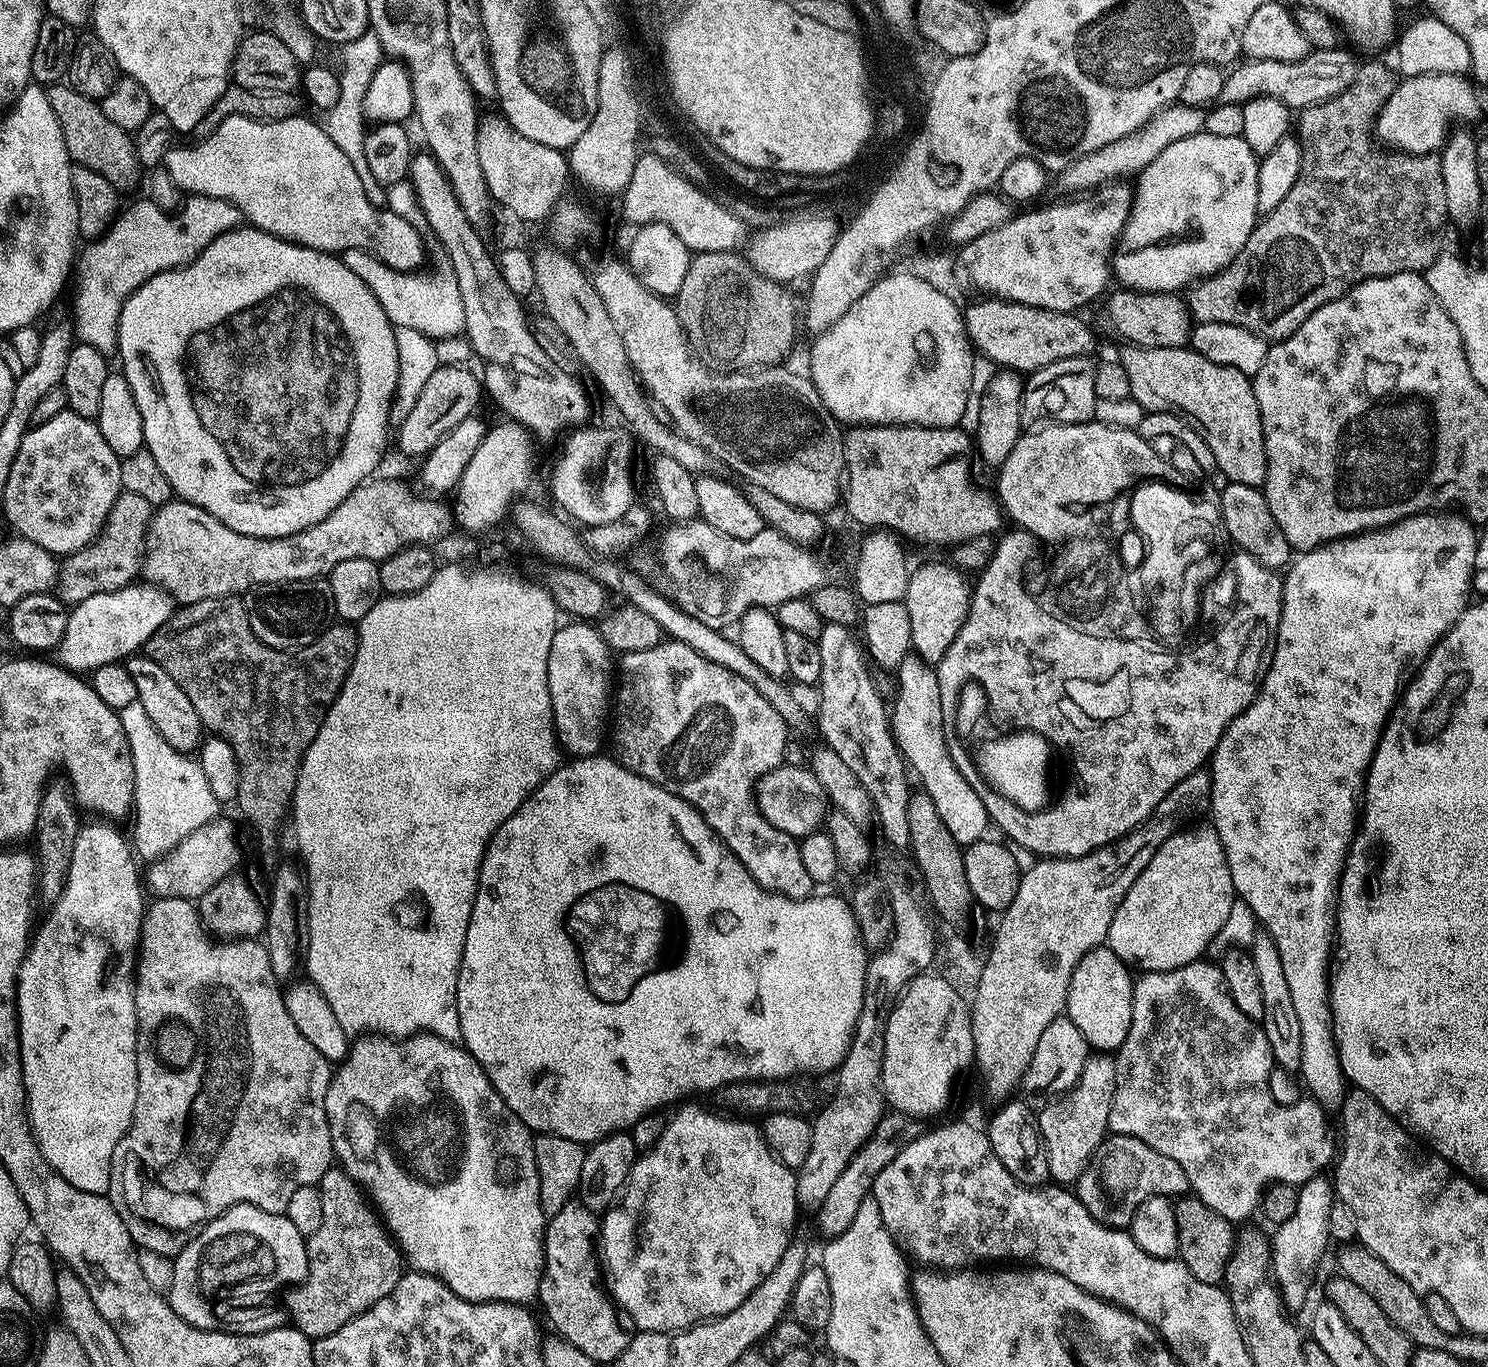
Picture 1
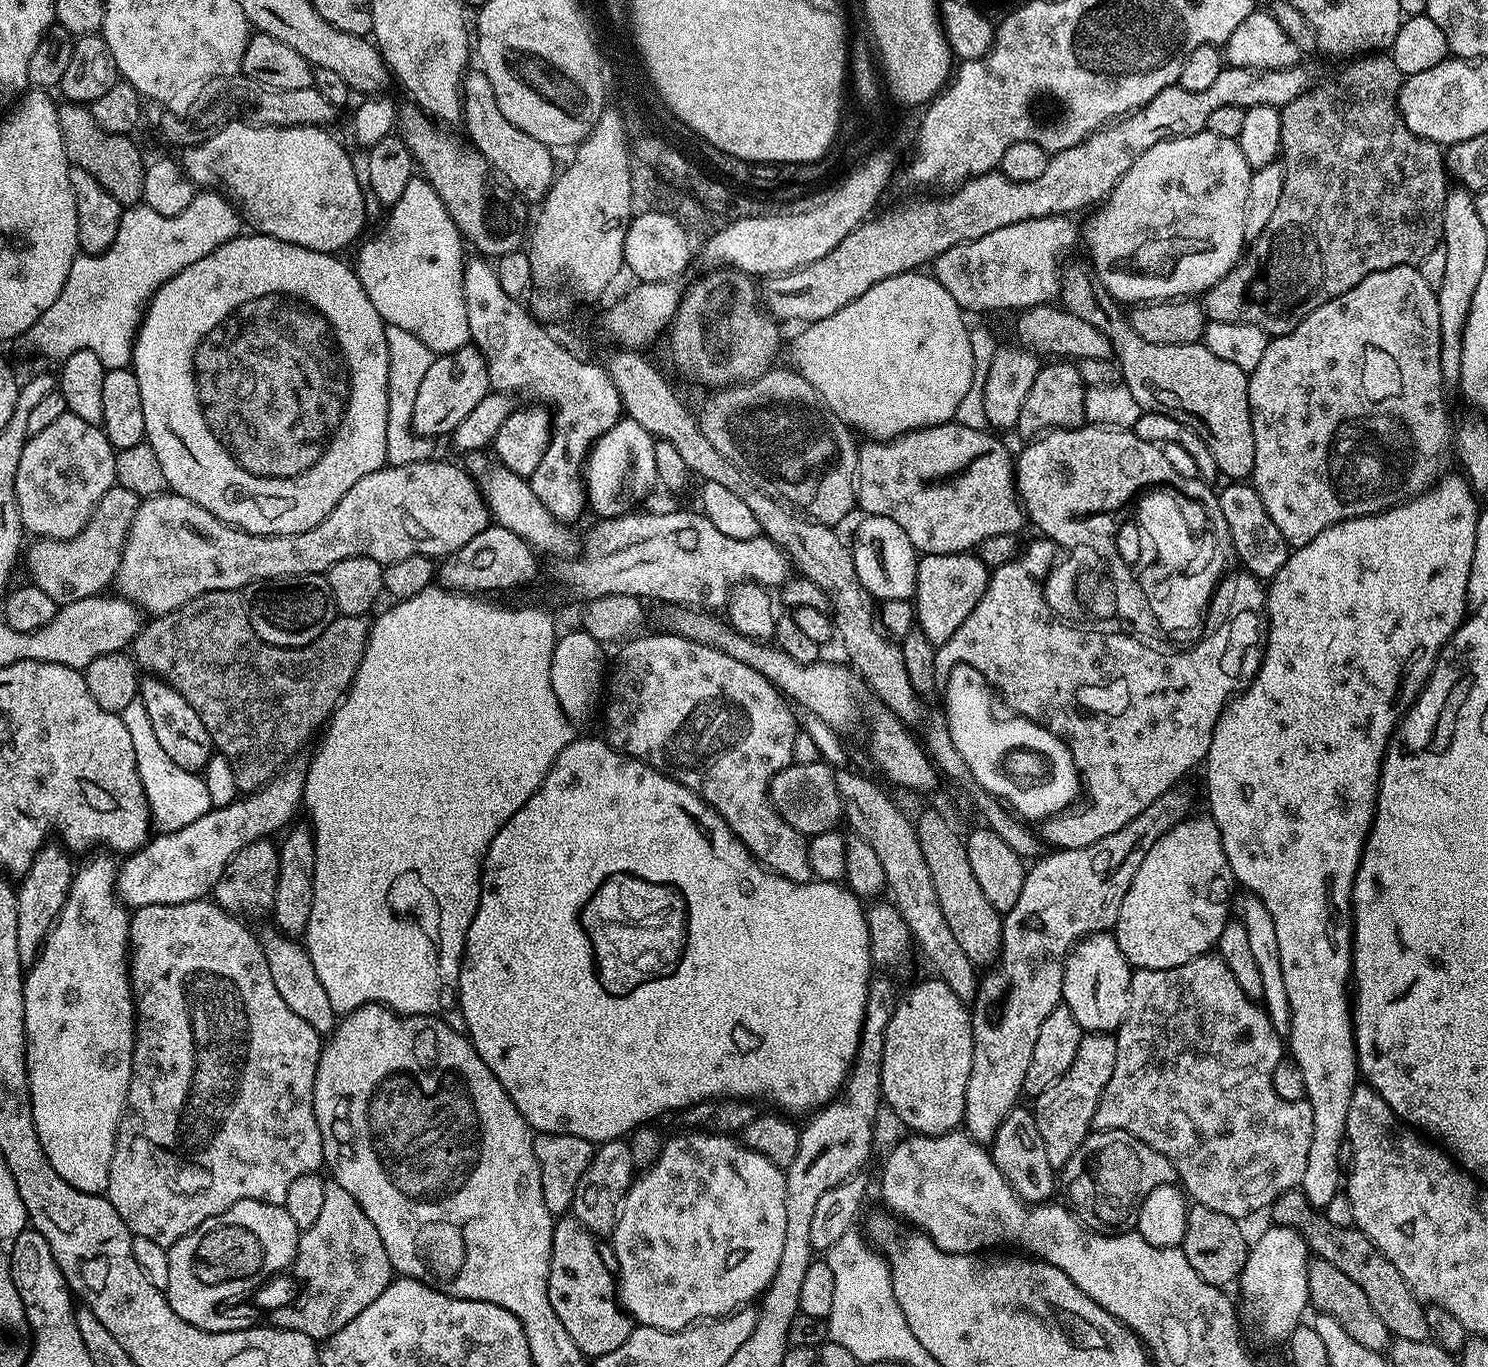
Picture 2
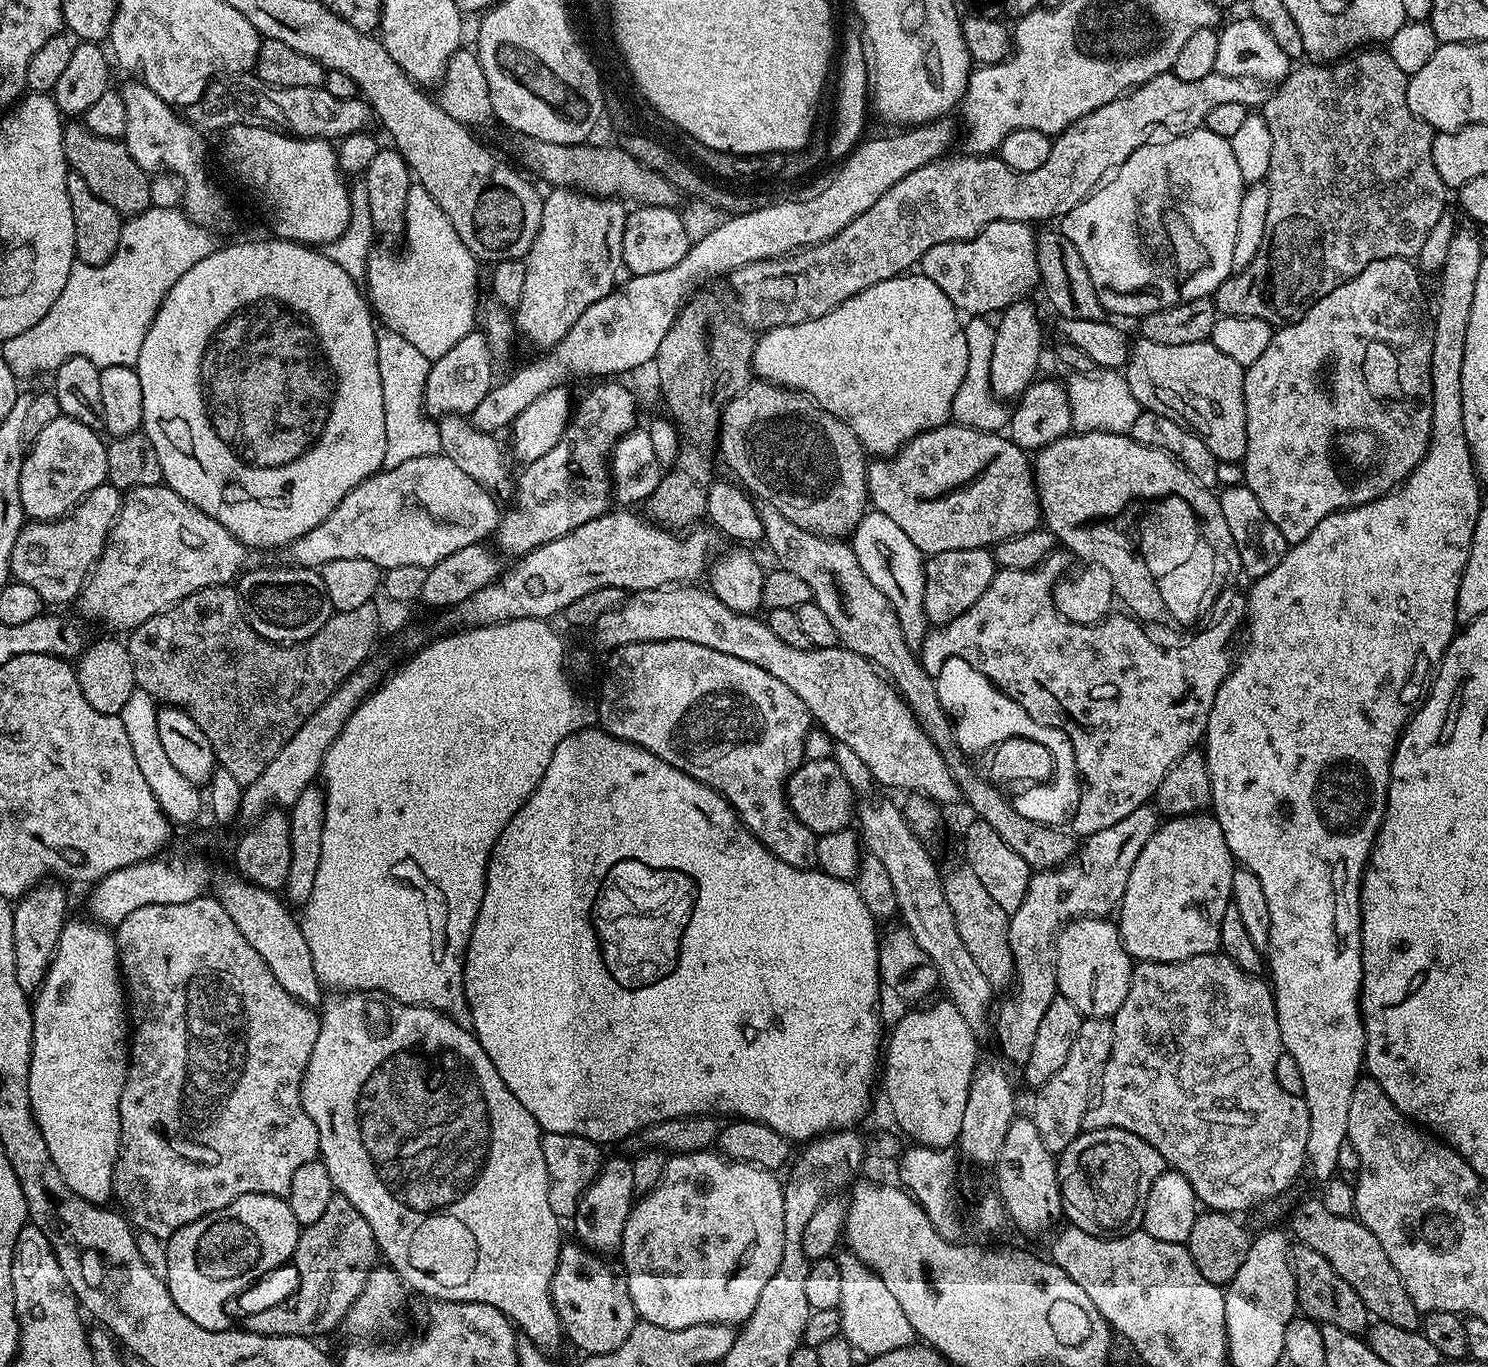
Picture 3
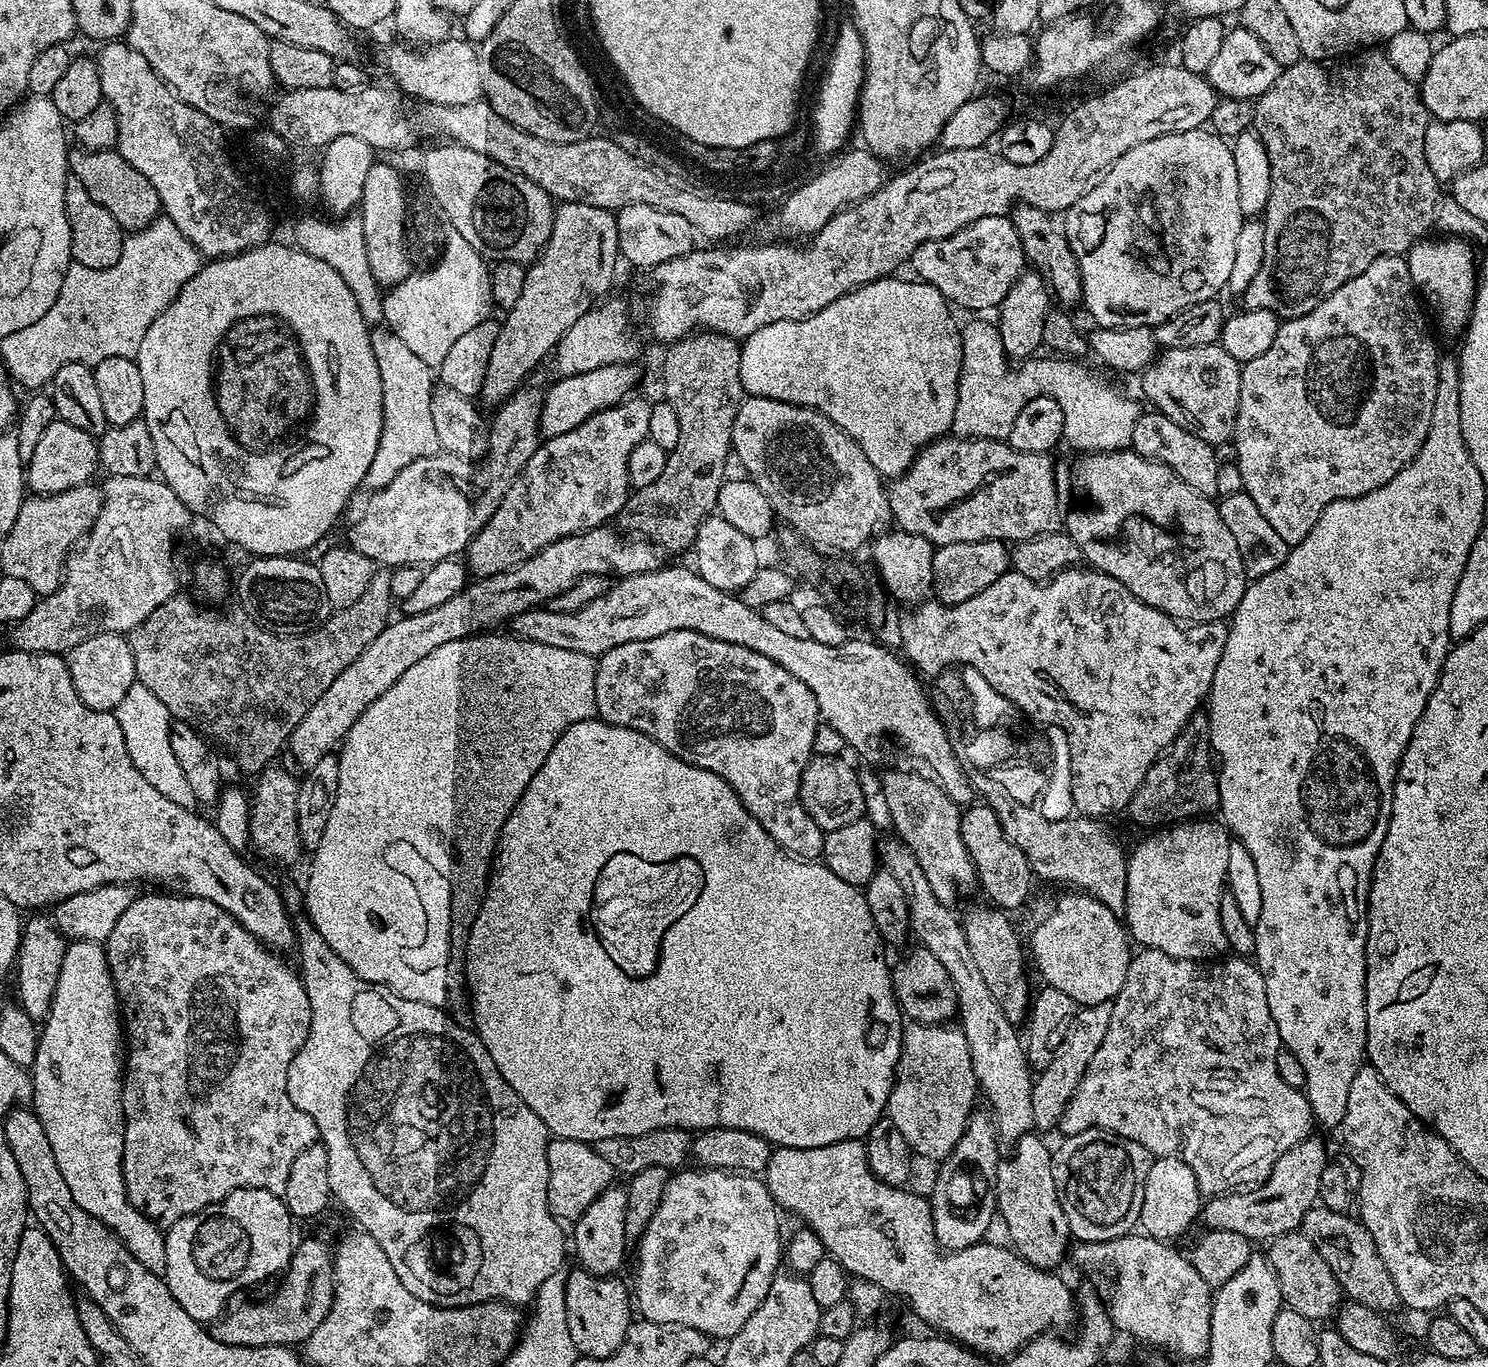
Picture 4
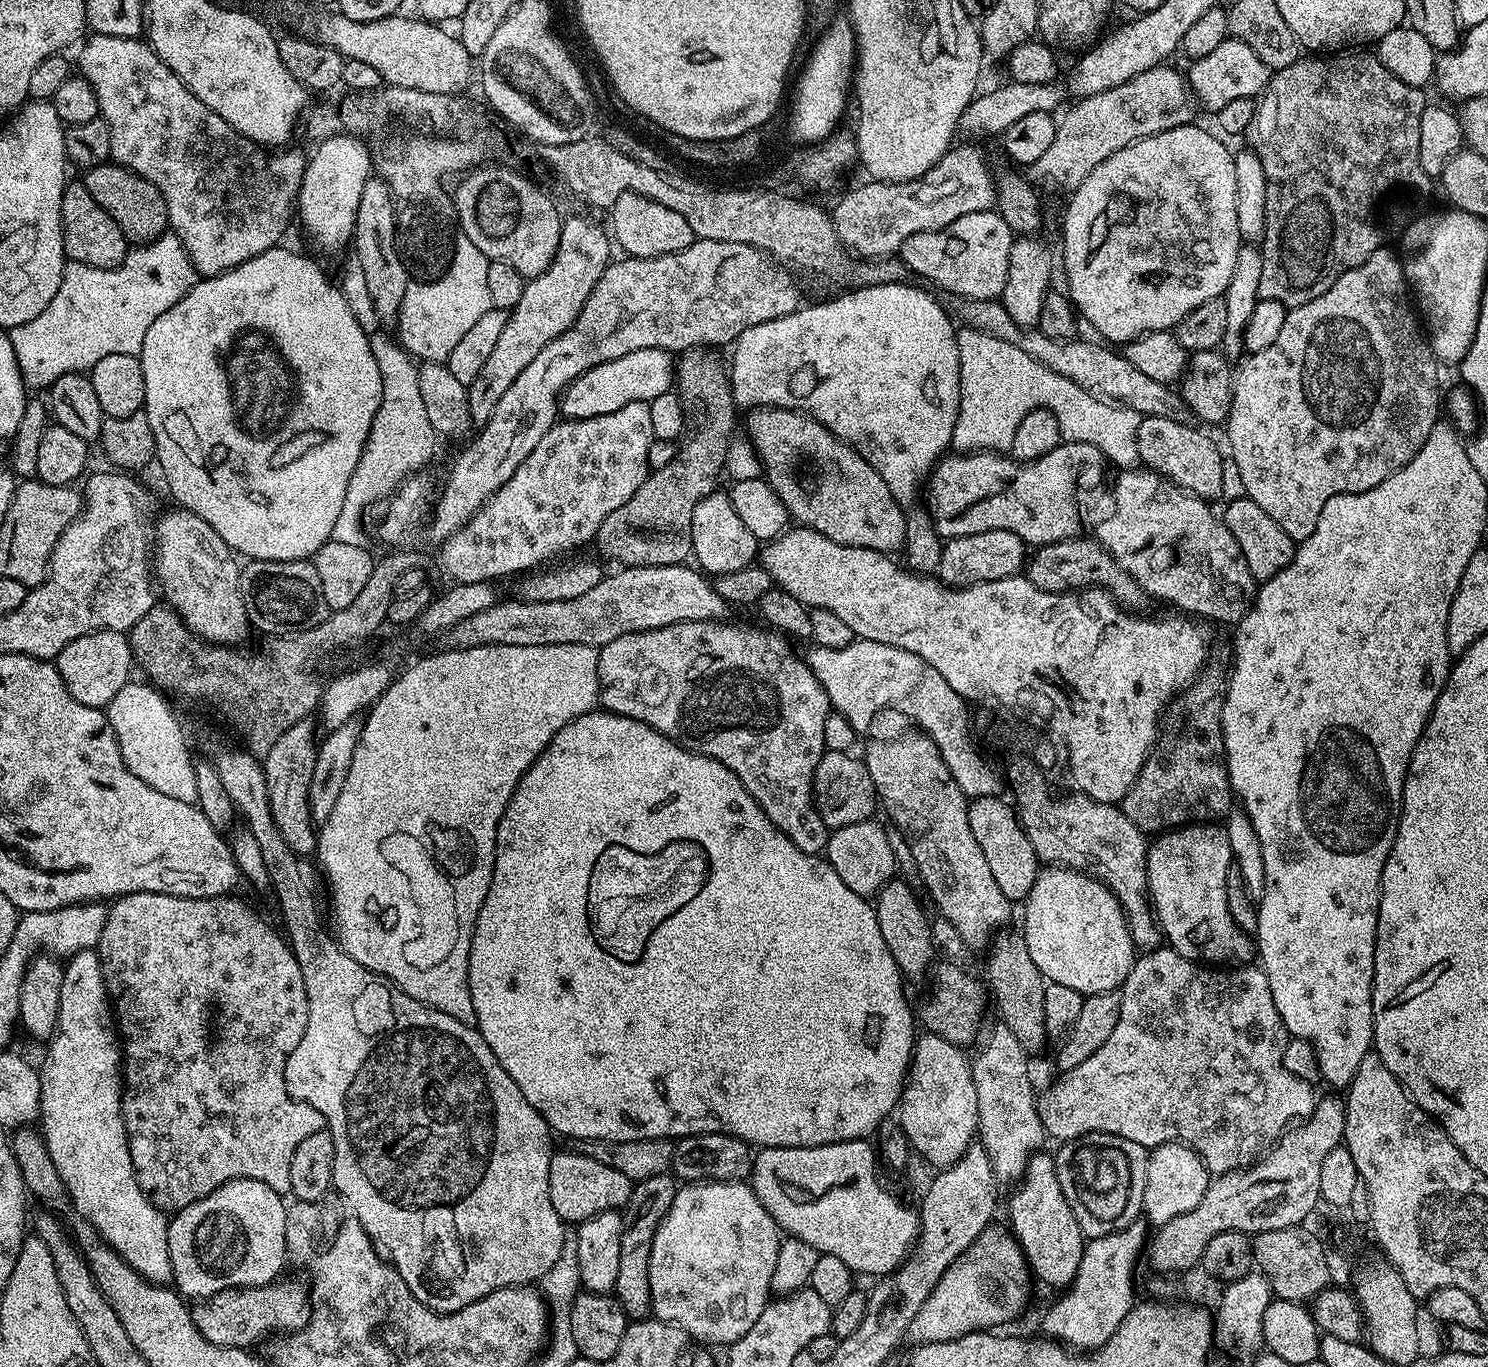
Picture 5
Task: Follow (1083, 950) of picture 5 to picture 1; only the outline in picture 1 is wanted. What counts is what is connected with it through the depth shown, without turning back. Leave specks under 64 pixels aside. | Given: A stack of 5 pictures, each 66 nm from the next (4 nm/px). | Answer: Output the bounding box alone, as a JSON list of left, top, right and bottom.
[1066,946,1134,1054]

